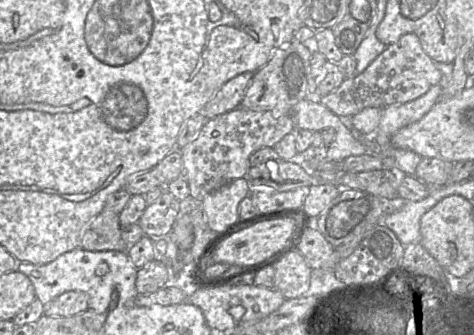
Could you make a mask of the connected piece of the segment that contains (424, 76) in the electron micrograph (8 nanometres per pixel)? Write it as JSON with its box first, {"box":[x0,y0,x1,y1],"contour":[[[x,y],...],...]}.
{"box":[319,33,444,117],"contour":[[[407,33],[396,43],[388,45],[365,71],[354,77],[345,78],[337,89],[319,97],[319,101],[338,117],[353,117],[365,108],[385,108],[395,103],[413,101],[437,84],[444,85],[442,73],[424,52],[417,35]]]}

